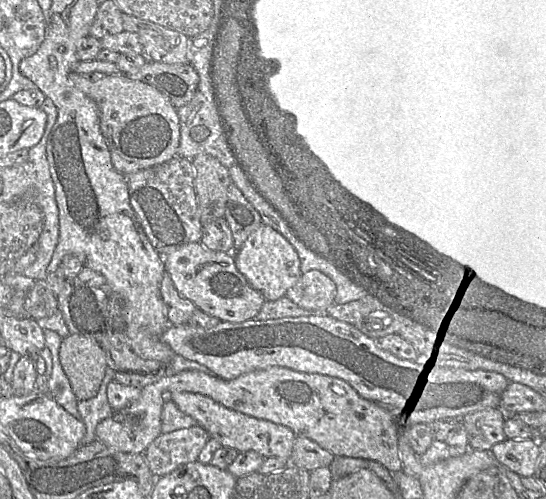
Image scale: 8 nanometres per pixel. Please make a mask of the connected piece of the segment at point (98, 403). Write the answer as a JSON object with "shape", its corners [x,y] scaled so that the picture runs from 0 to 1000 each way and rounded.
{"shape":[[[196,737],[192,756],[178,792],[161,802],[145,802],[141,820],[145,840],[156,850],[158,870],[150,882],[150,892],[163,890],[176,882],[174,862],[178,852],[194,838],[207,832],[209,822],[201,814],[196,798],[196,774],[209,762],[212,743]]]}

